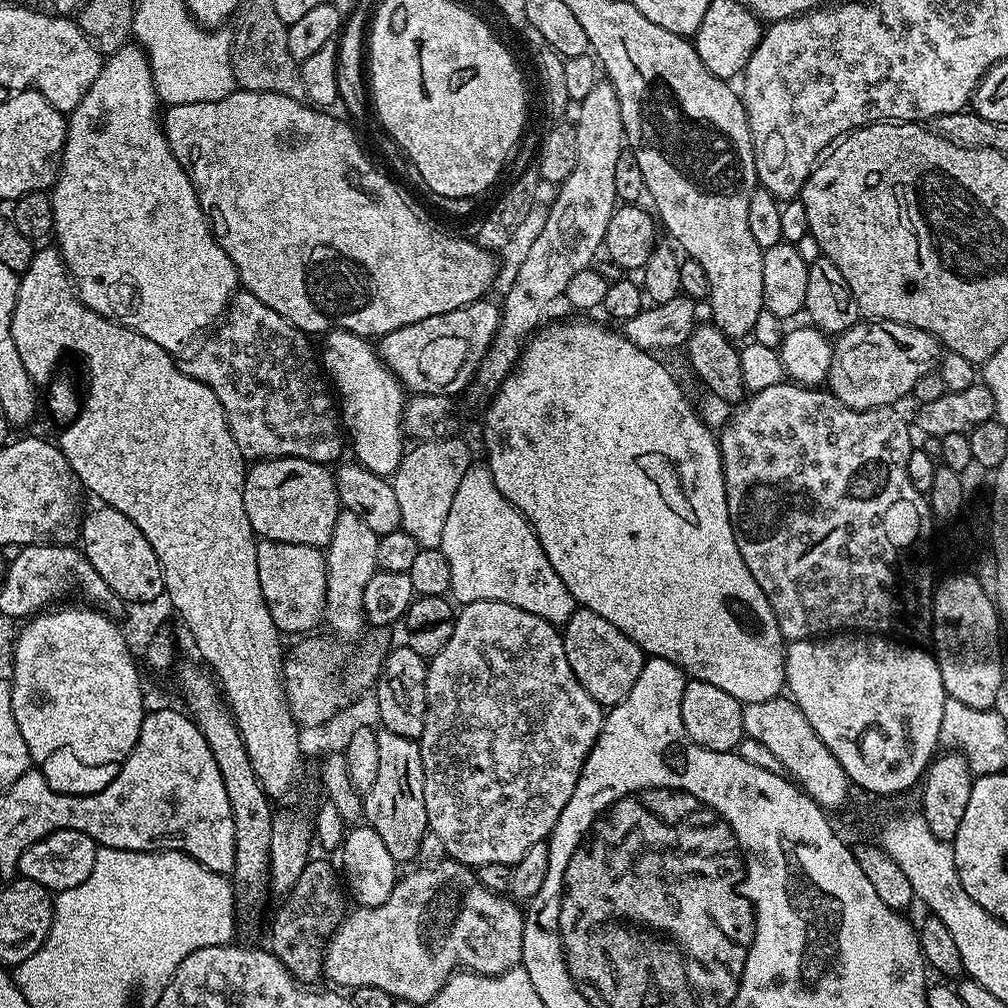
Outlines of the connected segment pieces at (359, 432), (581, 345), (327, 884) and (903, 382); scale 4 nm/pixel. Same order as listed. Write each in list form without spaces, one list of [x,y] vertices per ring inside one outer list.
[[[337,328],[334,332],[323,333],[324,345],[318,348],[318,360],[334,389],[338,401],[338,415],[342,421],[346,440],[352,443],[355,463],[361,464],[366,470],[388,478],[400,465],[406,453],[406,437],[404,434],[404,406],[406,389],[399,378],[391,372],[380,359],[379,351],[371,339],[348,332],[345,328]]]
[[[560,320],[557,324],[547,324],[523,345],[519,363],[486,404],[486,463],[498,490],[502,490],[505,498],[528,519],[542,550],[546,550],[546,558],[550,558],[550,566],[558,570],[558,578],[566,582],[566,590],[570,590],[579,607],[594,610],[594,614],[602,614],[606,622],[618,626],[618,630],[622,630],[622,634],[626,634],[626,638],[633,640],[648,656],[661,656],[674,662],[685,677],[719,686],[721,690],[726,690],[726,694],[738,698],[743,705],[766,702],[781,695],[786,688],[786,641],[778,630],[778,618],[774,618],[774,610],[766,594],[762,594],[762,586],[754,582],[754,574],[750,574],[746,562],[742,562],[738,542],[734,542],[717,433],[711,432],[700,421],[699,414],[684,397],[679,382],[668,373],[667,366],[659,364],[653,353],[634,346],[634,342],[624,337],[623,331],[603,328],[592,320]]]
[[[309,859],[302,874],[298,874],[298,882],[281,899],[284,901],[272,920],[270,950],[298,982],[312,982],[308,980],[324,976],[324,948],[346,915],[346,888],[335,870],[324,860]]]
[[[868,318],[835,337],[826,384],[833,396],[851,408],[896,406],[899,405],[898,402],[903,396],[907,397],[912,393],[914,382],[918,382],[922,374],[933,371],[939,365],[941,355],[940,341],[926,330],[918,330],[909,324]]]

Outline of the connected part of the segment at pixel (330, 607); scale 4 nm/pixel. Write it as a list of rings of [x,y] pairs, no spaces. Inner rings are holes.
[[[341,510],[338,522],[334,522],[334,534],[330,538],[324,552],[326,570],[326,602],[324,603],[323,623],[329,624],[335,635],[356,636],[366,628],[364,611],[362,610],[362,593],[366,590],[366,582],[378,571],[378,542],[380,537],[358,514]]]

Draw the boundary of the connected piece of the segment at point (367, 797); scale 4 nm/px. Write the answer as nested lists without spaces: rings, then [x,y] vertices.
[[[377,731],[378,746],[378,778],[363,793],[363,819],[366,824],[378,832],[383,845],[390,850],[391,857],[397,862],[403,860],[416,860],[420,852],[420,843],[424,836],[429,835],[428,819],[426,818],[426,798],[424,797],[424,767],[422,766],[422,754],[420,745],[410,738],[402,738],[402,734]]]

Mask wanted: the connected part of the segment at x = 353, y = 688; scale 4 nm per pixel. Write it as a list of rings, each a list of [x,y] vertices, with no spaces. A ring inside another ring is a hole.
[[[304,638],[301,644],[296,644],[292,648],[292,653],[289,651],[287,653],[285,662],[284,662],[284,689],[286,690],[286,694],[288,695],[288,705],[290,706],[290,710],[292,711],[292,717],[295,718],[297,725],[306,726],[306,727],[314,727],[318,726],[326,722],[332,715],[334,715],[341,708],[347,707],[349,701],[353,698],[360,696],[361,693],[365,693],[369,691],[375,685],[376,678],[380,674],[380,666],[384,662],[385,653],[383,651],[379,652],[378,649],[375,648],[372,644],[364,644],[361,648],[356,648],[353,652],[348,652],[344,656],[344,652],[339,648],[338,645],[335,644],[337,641],[335,639],[332,640],[308,640],[312,638]]]

